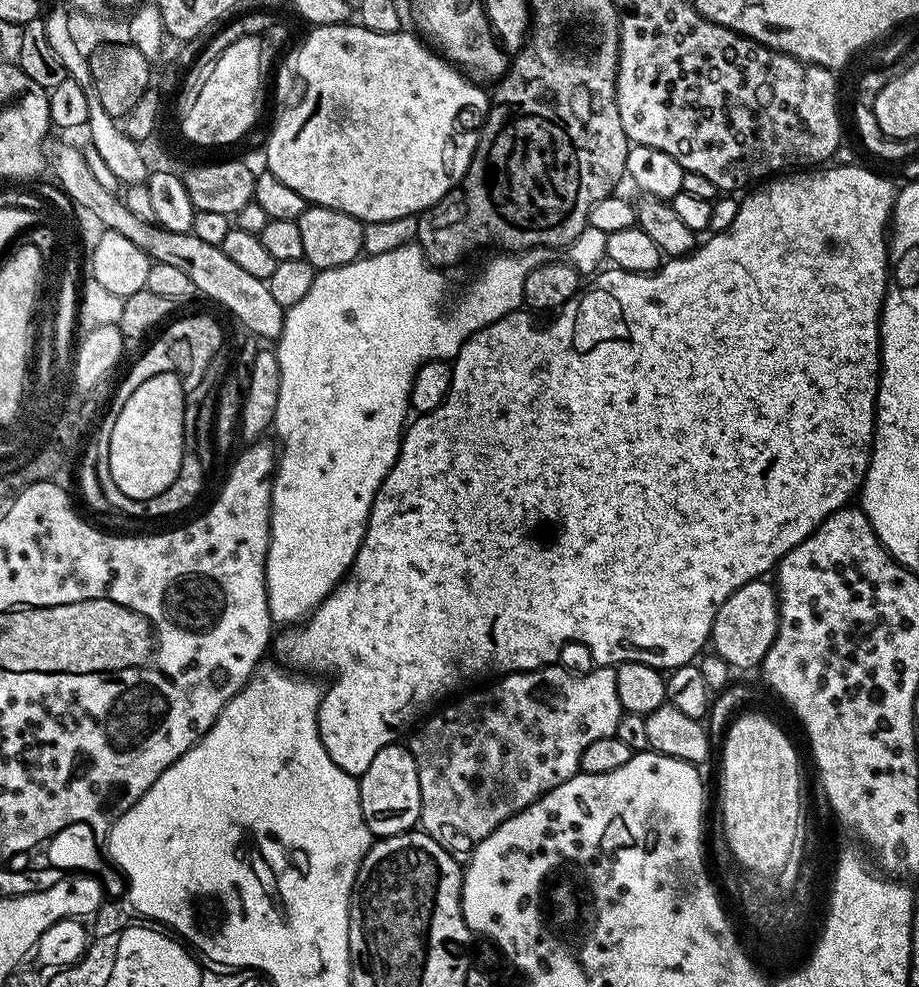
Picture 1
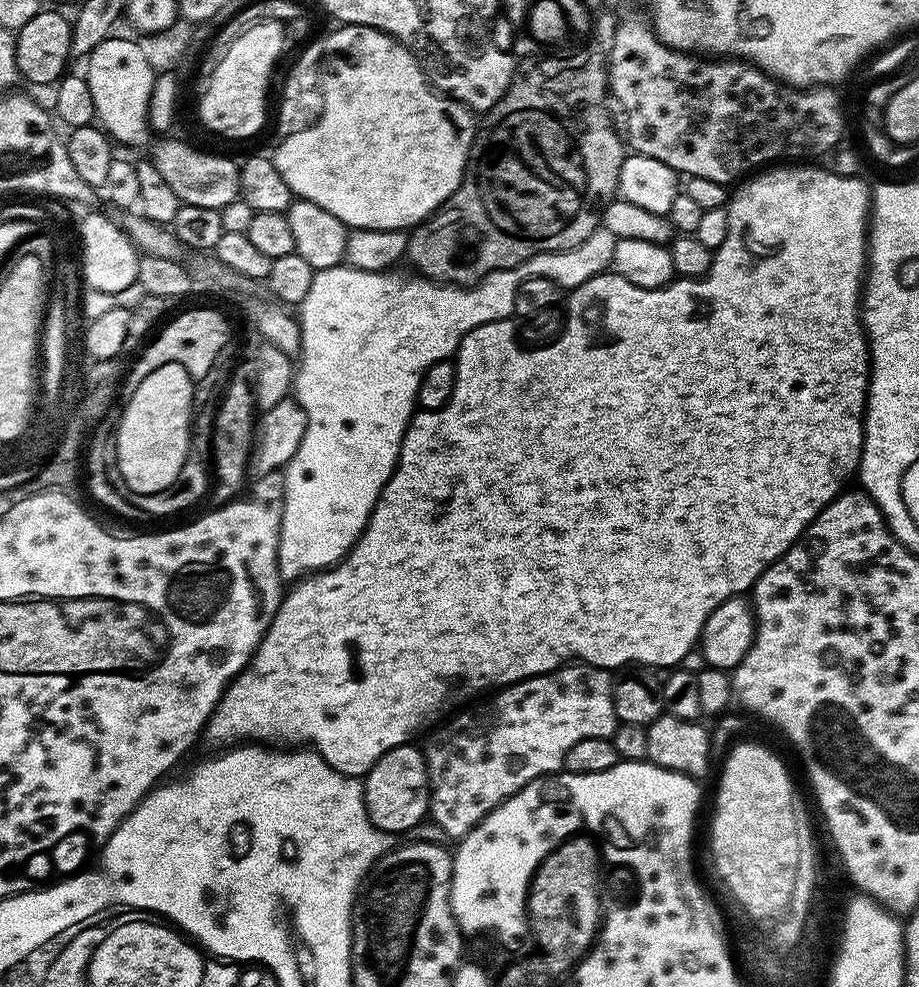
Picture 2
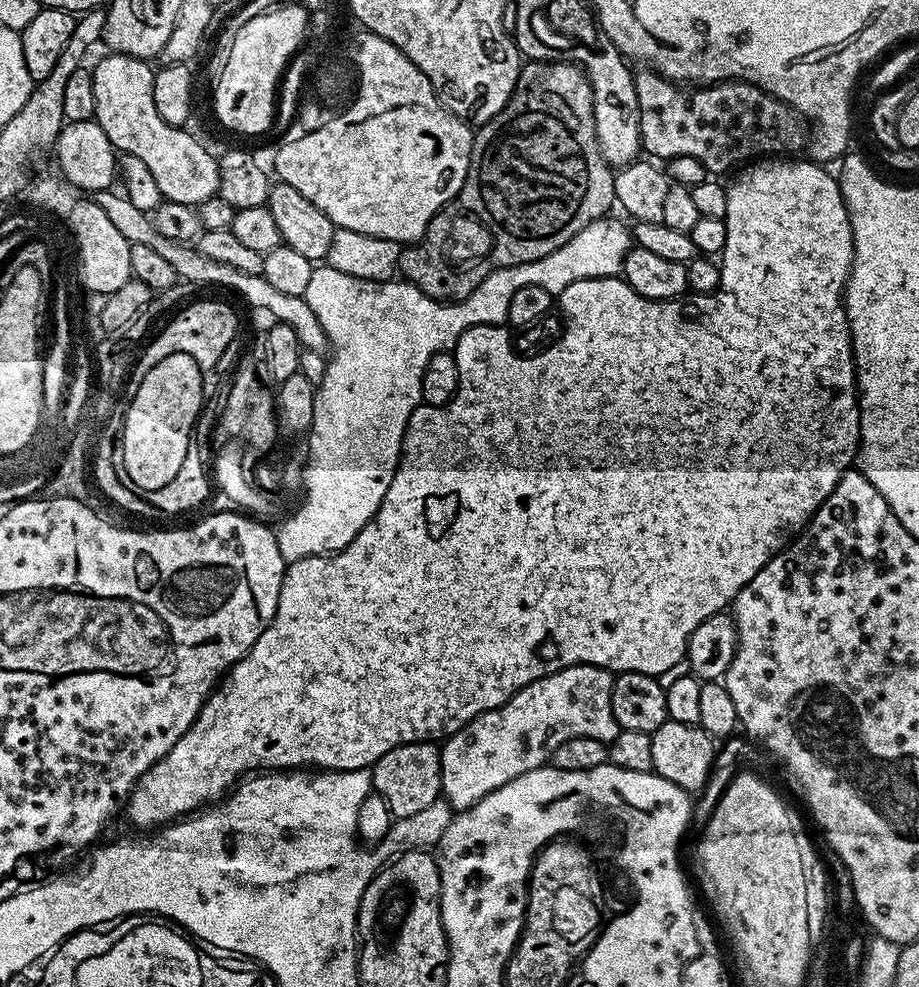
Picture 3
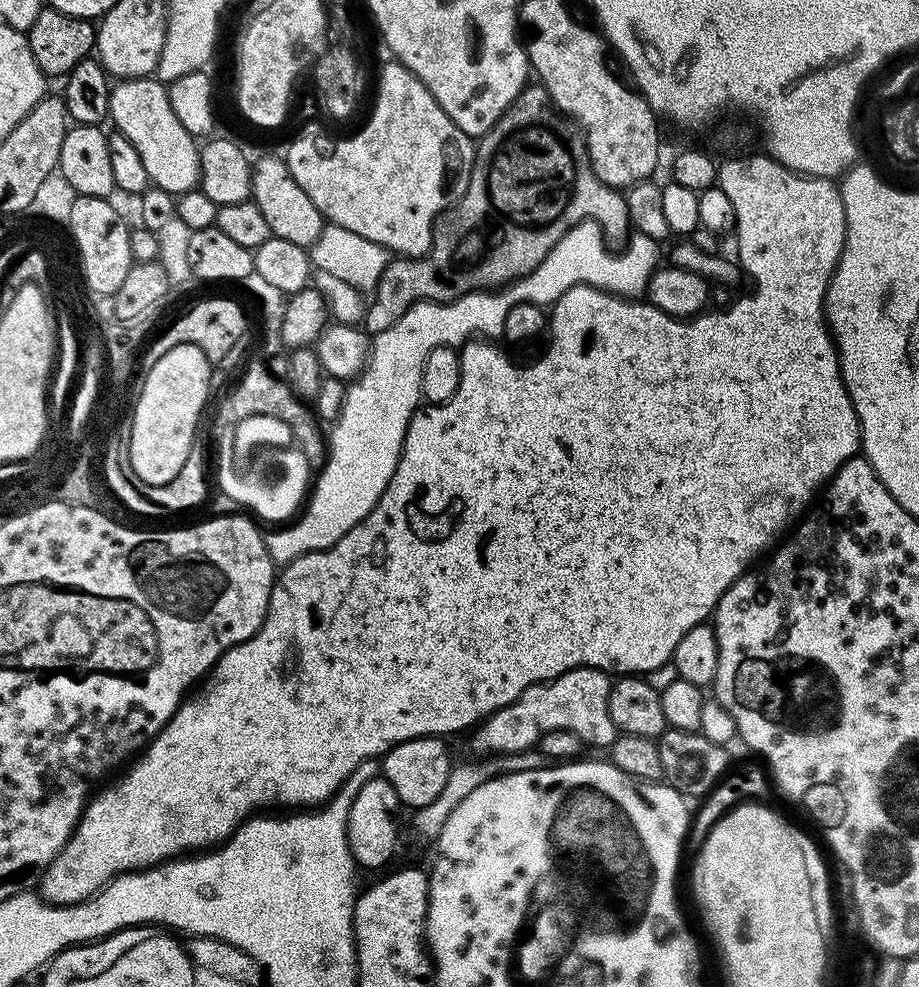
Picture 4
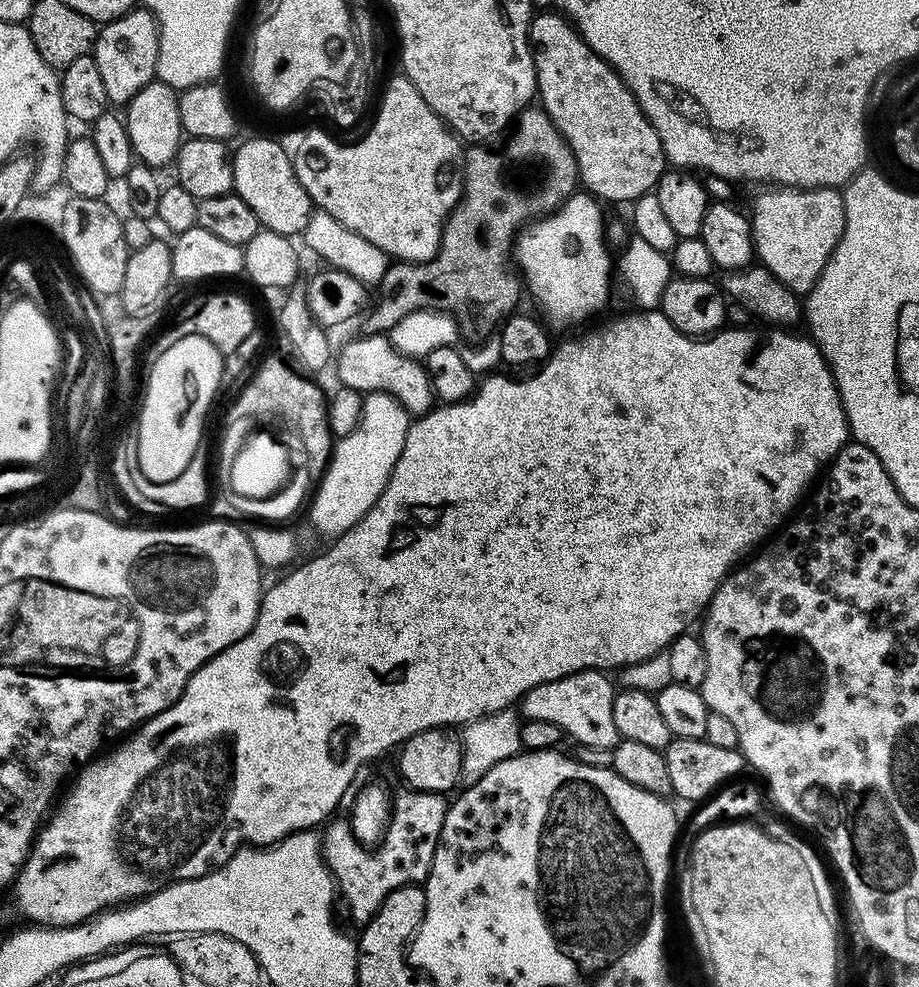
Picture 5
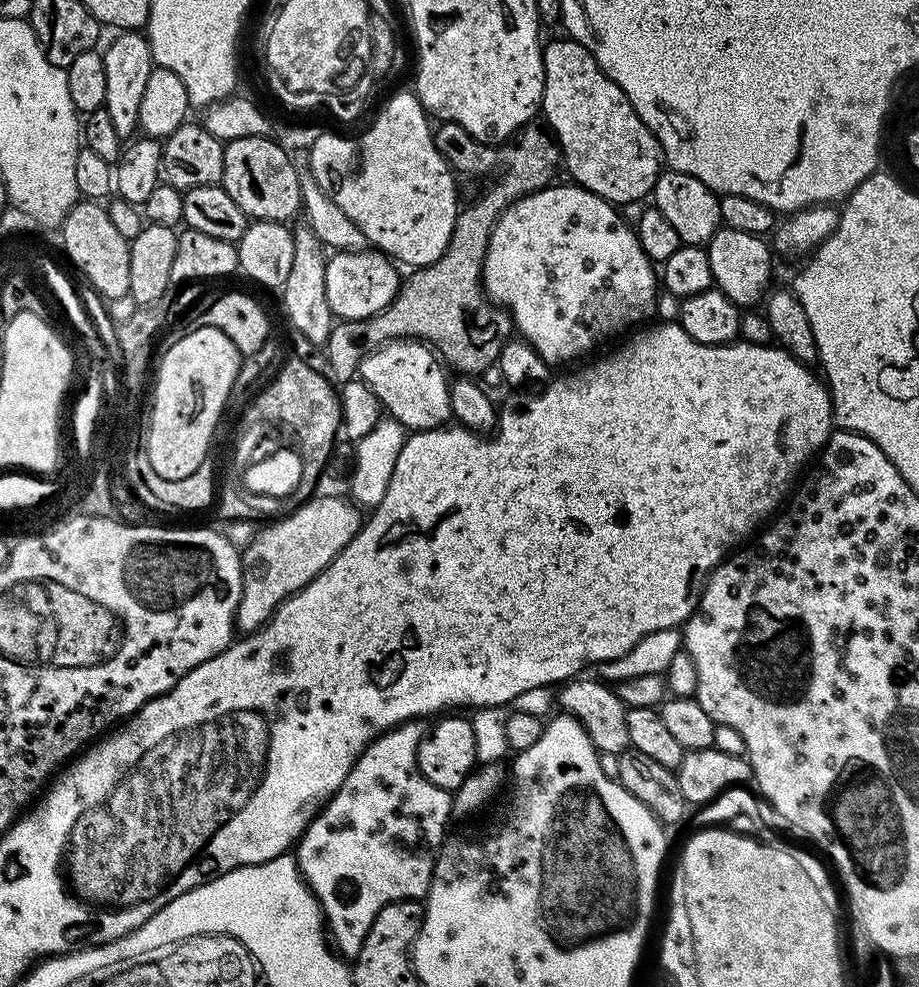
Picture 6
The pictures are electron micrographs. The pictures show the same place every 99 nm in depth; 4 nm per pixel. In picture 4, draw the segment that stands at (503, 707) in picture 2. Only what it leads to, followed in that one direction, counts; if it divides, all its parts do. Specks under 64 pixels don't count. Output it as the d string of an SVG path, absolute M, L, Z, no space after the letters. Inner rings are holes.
M575 668L558 678L546 680L543 684L530 686L513 704L508 704L483 721L471 733L473 734L472 740L484 752L517 756L520 752L533 751L539 745L540 739L550 730L570 730L582 737L585 745L608 748L616 741L618 735L614 722L610 718L610 706L608 705L608 695L611 689L609 673L602 672L598 668Z

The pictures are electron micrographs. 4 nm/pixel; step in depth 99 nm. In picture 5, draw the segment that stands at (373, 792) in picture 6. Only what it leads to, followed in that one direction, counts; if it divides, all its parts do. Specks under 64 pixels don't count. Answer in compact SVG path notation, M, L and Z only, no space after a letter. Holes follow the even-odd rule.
M403 791L391 797L391 820L384 839L375 847L360 844L351 832L349 821L344 818L333 819L322 832L324 865L338 885L339 895L340 892L344 895L349 914L360 926L368 923L380 903L394 890L407 884L423 885L434 862L434 850L442 834L442 822L448 813L449 801L438 792Z

